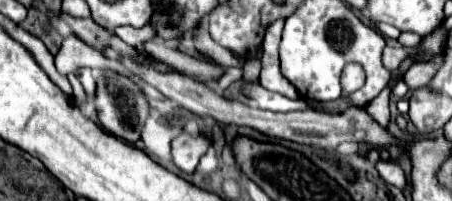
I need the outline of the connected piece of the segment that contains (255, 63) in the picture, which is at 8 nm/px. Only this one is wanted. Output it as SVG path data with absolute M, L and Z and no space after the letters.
M259 59L245 61L243 69L245 69L245 75L243 75L245 81L251 81L251 83L257 83L259 81L259 73L261 73L261 61Z

